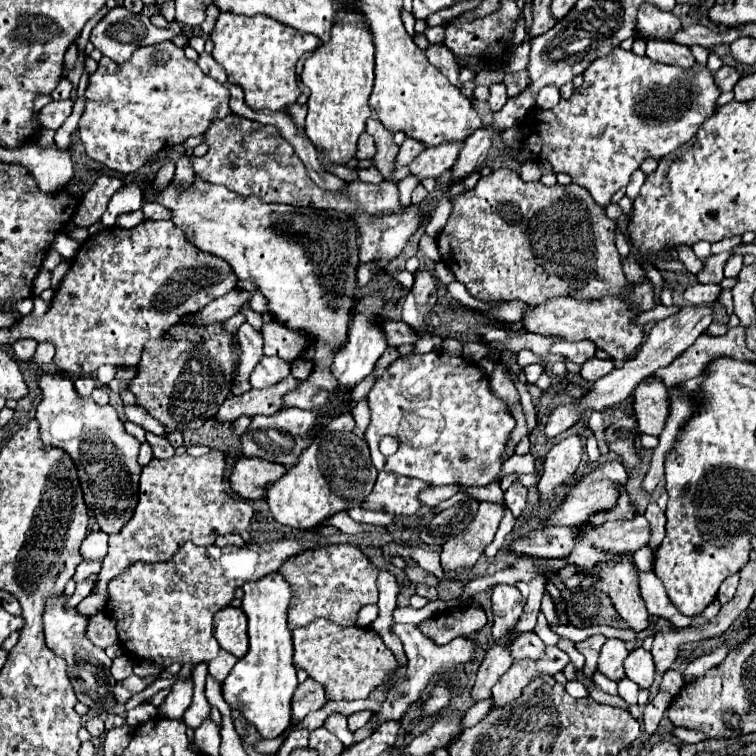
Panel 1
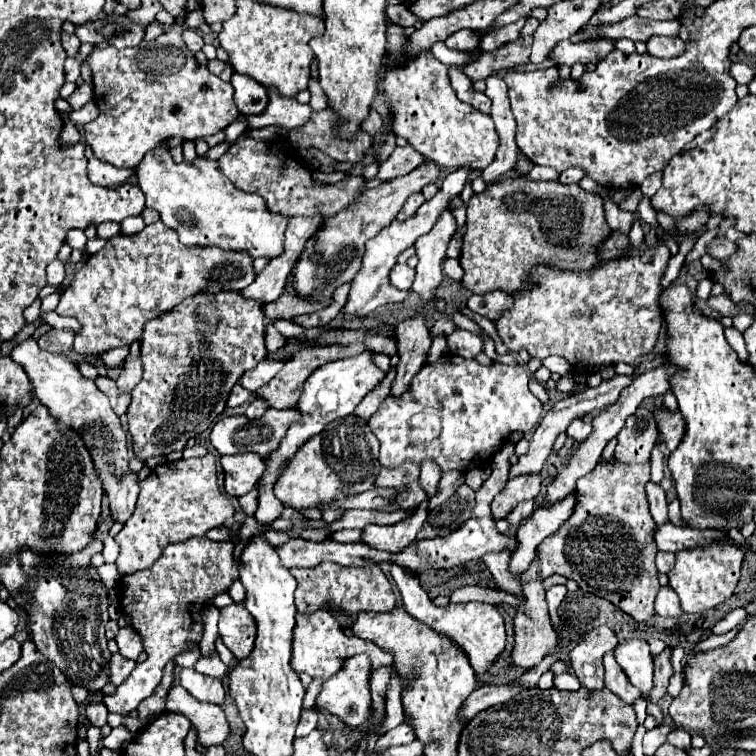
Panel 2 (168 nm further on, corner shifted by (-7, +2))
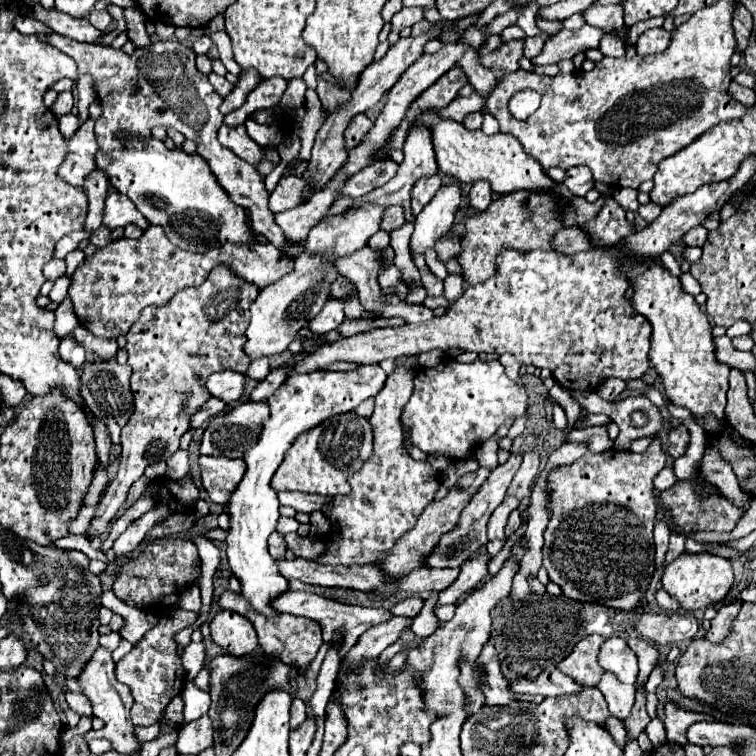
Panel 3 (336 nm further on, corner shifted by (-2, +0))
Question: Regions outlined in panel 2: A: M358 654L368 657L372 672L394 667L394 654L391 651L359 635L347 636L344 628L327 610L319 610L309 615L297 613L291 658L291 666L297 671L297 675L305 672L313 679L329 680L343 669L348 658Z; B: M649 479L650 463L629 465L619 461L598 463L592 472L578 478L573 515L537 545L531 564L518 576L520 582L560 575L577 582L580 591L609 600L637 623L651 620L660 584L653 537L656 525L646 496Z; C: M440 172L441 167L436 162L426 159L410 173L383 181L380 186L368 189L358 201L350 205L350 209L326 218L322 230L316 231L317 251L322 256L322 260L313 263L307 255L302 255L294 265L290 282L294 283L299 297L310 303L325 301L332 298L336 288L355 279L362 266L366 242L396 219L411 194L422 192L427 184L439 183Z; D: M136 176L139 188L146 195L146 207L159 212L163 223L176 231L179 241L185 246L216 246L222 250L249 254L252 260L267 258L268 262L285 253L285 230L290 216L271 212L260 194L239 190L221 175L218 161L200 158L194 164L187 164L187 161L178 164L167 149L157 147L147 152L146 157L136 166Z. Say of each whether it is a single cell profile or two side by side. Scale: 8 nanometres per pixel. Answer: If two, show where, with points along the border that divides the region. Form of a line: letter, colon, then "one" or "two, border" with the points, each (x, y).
A: one
B: one
C: one
D: one

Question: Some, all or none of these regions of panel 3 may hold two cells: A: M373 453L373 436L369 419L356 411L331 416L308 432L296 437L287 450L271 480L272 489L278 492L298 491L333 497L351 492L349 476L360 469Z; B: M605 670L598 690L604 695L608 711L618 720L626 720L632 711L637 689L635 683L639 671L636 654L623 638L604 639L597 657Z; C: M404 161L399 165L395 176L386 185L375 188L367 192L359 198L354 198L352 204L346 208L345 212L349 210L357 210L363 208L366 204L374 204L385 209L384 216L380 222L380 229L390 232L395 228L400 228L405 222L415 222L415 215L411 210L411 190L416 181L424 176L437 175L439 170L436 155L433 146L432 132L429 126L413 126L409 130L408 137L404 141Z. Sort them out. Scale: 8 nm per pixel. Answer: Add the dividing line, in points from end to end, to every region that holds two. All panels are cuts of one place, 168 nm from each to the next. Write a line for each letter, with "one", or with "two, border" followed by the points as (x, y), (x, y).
A: one
B: two, border (605, 671), (610, 671), (623, 682), (634, 685)
C: two, border (385, 209), (390, 205), (399, 206), (403, 211), (406, 221)

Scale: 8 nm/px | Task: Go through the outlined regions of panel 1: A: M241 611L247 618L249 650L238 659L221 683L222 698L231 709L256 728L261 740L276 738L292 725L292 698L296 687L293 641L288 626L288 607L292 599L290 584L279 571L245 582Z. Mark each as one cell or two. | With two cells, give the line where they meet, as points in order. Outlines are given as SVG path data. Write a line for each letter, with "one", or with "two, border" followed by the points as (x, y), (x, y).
A: one

